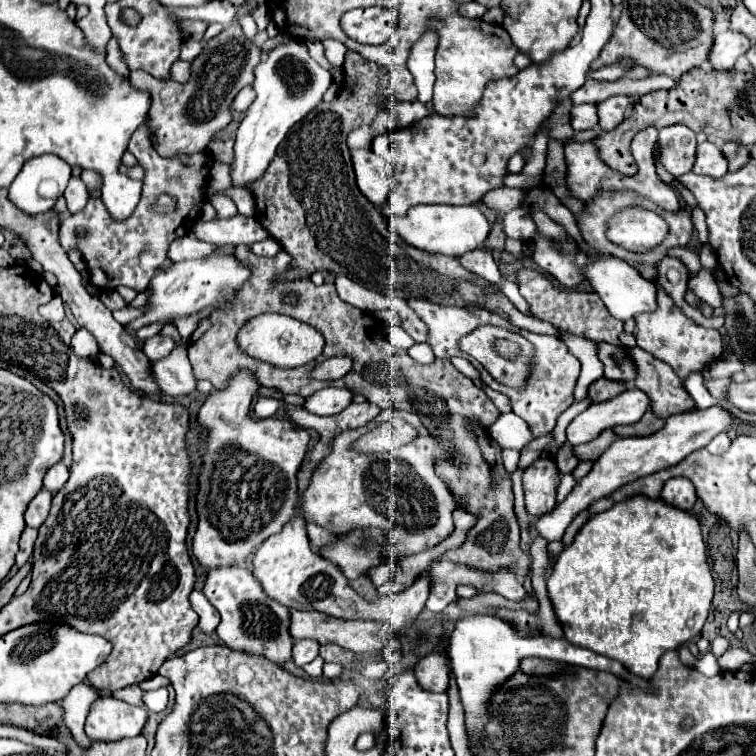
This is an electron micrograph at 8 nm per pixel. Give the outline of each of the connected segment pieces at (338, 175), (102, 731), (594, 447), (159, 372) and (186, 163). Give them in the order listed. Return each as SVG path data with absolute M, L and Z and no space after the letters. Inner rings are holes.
M352 50L346 52L342 70L344 70L344 76L342 76L342 86L338 90L336 100L318 104L318 108L314 108L314 112L310 112L290 132L290 136L286 136L286 140L278 146L278 152L276 152L274 160L270 162L262 180L258 180L250 186L250 190L256 196L258 222L270 232L270 236L274 240L278 240L282 250L292 256L290 270L284 272L282 276L278 276L274 282L310 278L310 274L326 270L326 272L332 272L334 276L338 276L338 274L348 276L350 280L362 284L364 288L392 294L398 298L426 298L430 302L438 302L442 306L452 306L452 304L454 306L482 306L490 312L500 314L502 318L508 318L512 324L516 324L522 330L560 336L560 330L556 326L552 326L550 322L542 322L542 320L536 320L534 316L526 316L504 294L490 292L488 282L484 278L468 272L466 268L462 268L462 264L456 258L424 254L416 248L412 250L410 246L402 244L402 240L398 240L390 232L386 216L380 212L380 208L376 208L370 200L366 200L366 196L356 186L346 138L354 128L366 124L366 114L376 114L374 104L380 102L380 96L392 94L392 98L396 100L396 92L390 92L392 84L390 84L388 70L374 62L368 62L358 52L352 52Z
M98 698L86 718L86 734L92 740L116 742L142 734L148 720L144 706L132 706L118 698Z
M604 432L602 438L575 446L572 448L572 452L574 452L574 456L576 456L580 462L584 462L584 460L592 460L592 462L594 462L594 460L604 452L604 448L608 448L614 440L616 440L616 432Z
M186 342L176 344L168 356L152 362L150 372L154 372L154 380L164 394L170 396L186 396L196 390L196 378L192 374L192 366L186 354Z
M146 120L146 124L142 124L142 128L138 128L138 132L134 132L134 136L130 140L130 152L136 156L138 164L144 168L142 200L140 200L136 212L132 214L132 218L128 218L126 222L114 224L114 220L108 216L108 210L102 204L102 200L90 198L84 210L80 210L78 214L70 214L60 226L62 248L64 250L78 248L82 252L82 258L86 260L86 266L88 266L90 284L96 288L102 288L102 290L116 290L118 286L128 286L136 292L144 292L148 288L150 278L158 272L158 268L166 260L168 244L174 238L190 232L192 224L196 222L202 202L204 202L204 186L208 182L210 168L214 166L214 160L208 152L200 152L200 154L192 154L192 156L178 154L178 156L172 156L172 160L162 158L154 148L148 120ZM160 192L174 194L174 198L178 200L178 210L174 214L158 218L156 230L144 230L144 214L150 214L150 206L154 204L154 200ZM78 228L86 230L84 238L76 236Z

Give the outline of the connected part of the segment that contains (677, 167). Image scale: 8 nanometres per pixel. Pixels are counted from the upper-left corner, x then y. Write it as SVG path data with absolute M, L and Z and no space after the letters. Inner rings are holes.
M682 126L660 128L660 162L672 176L682 176L692 170L696 160L696 134Z

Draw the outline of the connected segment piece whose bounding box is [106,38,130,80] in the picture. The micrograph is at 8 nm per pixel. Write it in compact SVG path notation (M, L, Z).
M112 38L110 44L108 44L106 62L108 62L108 66L110 66L116 74L120 74L124 80L130 78L130 70L126 68L126 64L124 64L124 60L122 60L122 54L120 54L120 50L118 50L118 44L116 44L116 38Z

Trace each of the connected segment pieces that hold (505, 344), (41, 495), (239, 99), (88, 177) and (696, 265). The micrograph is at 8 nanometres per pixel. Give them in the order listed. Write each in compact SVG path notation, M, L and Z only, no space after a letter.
M496 340L494 348L500 356L510 360L513 360L520 354L519 345L510 340Z
M42 488L34 498L32 502L28 504L28 510L24 514L24 520L26 520L26 526L30 528L40 528L42 522L46 520L48 512L50 512L50 502L52 502L52 494Z
M246 86L238 92L234 104L232 104L232 110L238 110L238 112L246 112L250 108L250 104L254 102L254 90L252 86Z
M82 172L80 174L80 178L82 178L82 182L88 186L88 190L100 190L102 188L102 176L98 176L98 172Z
M672 248L668 251L668 256L680 259L692 273L695 273L702 268L699 256L688 248Z

